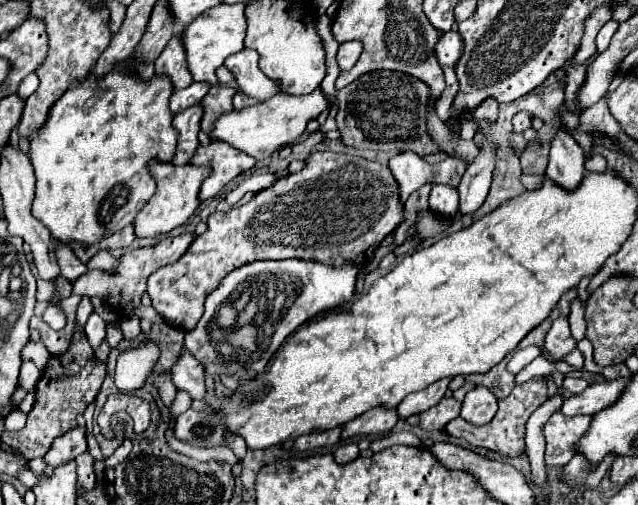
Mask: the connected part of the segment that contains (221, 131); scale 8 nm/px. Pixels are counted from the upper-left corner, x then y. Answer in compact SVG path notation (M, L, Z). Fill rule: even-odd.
M318 87L316 91L312 91L308 95L278 93L272 99L262 101L262 103L258 103L254 107L220 115L218 121L216 121L212 139L226 141L226 143L234 145L236 149L240 149L240 151L244 151L244 153L248 153L248 155L252 155L256 159L266 159L274 151L278 151L284 145L296 141L306 131L308 121L318 119L318 115L322 111L328 111L330 107L332 107L332 101L326 97L322 87Z

